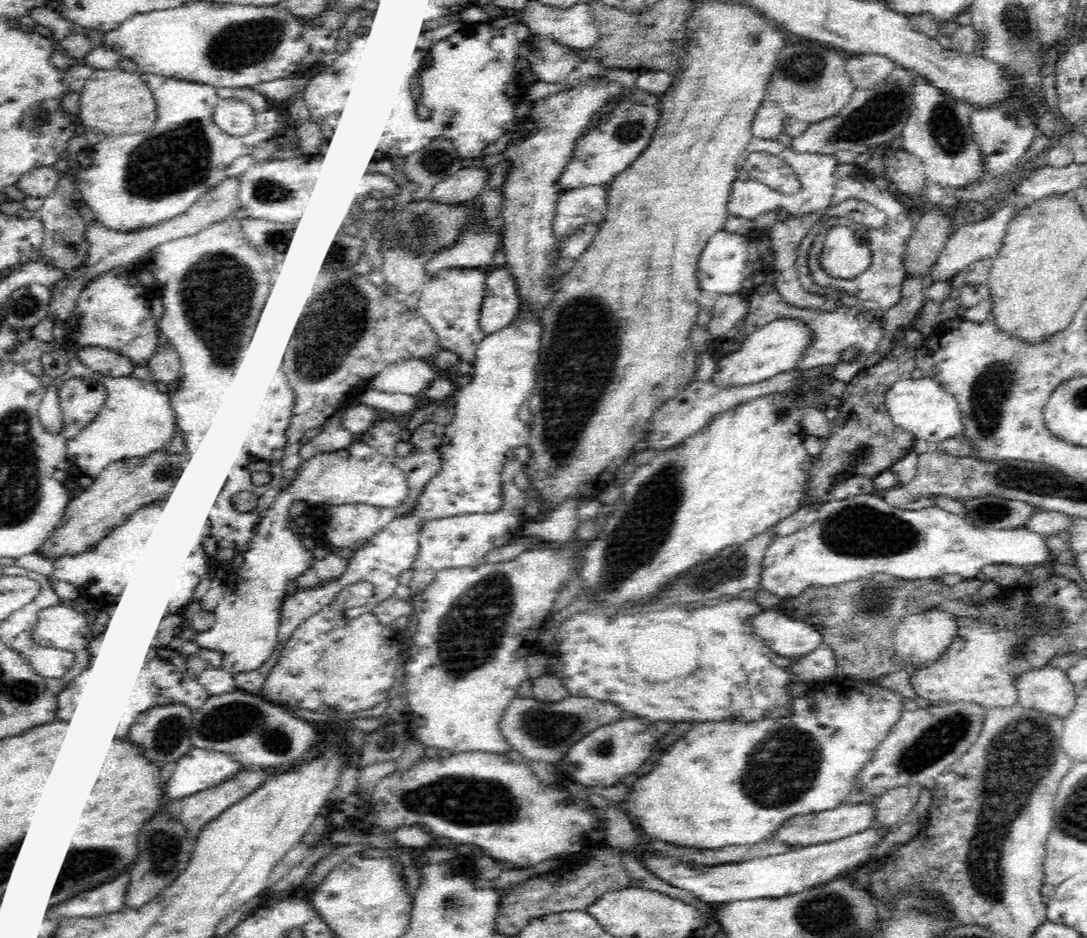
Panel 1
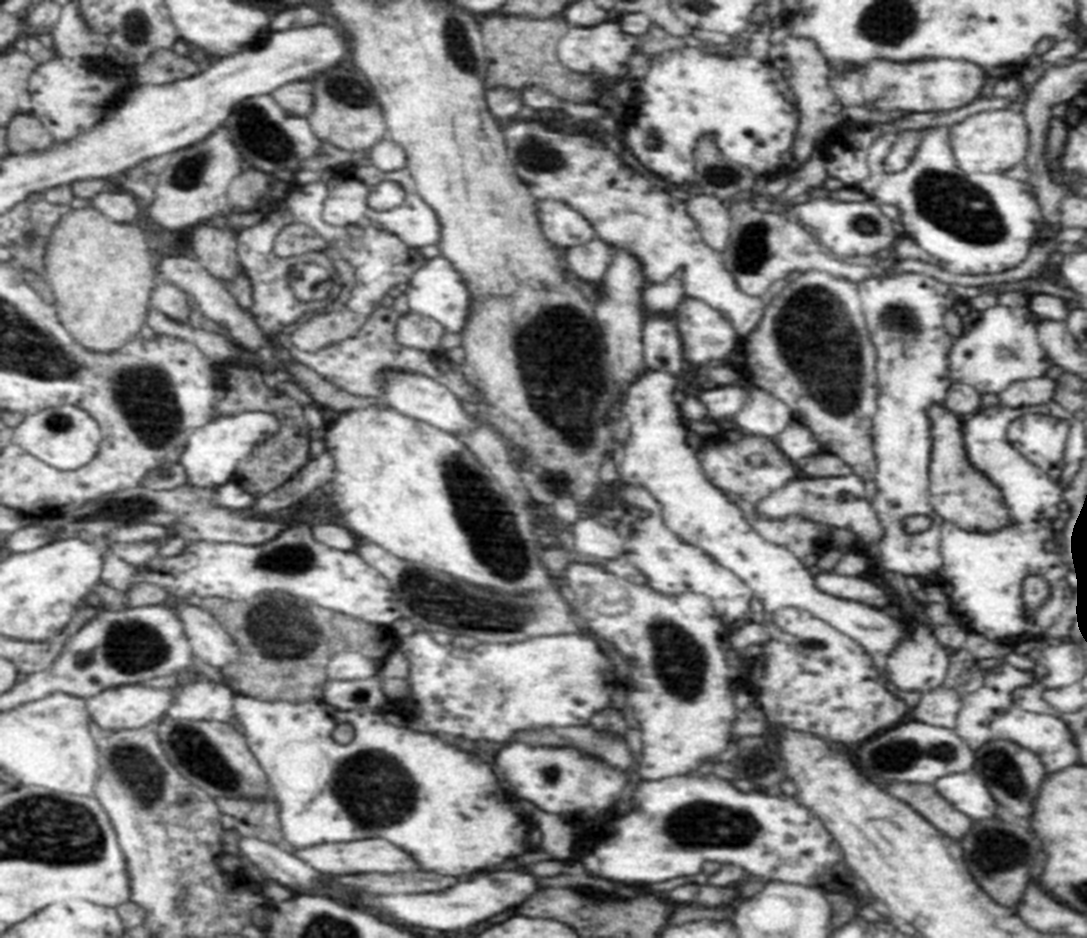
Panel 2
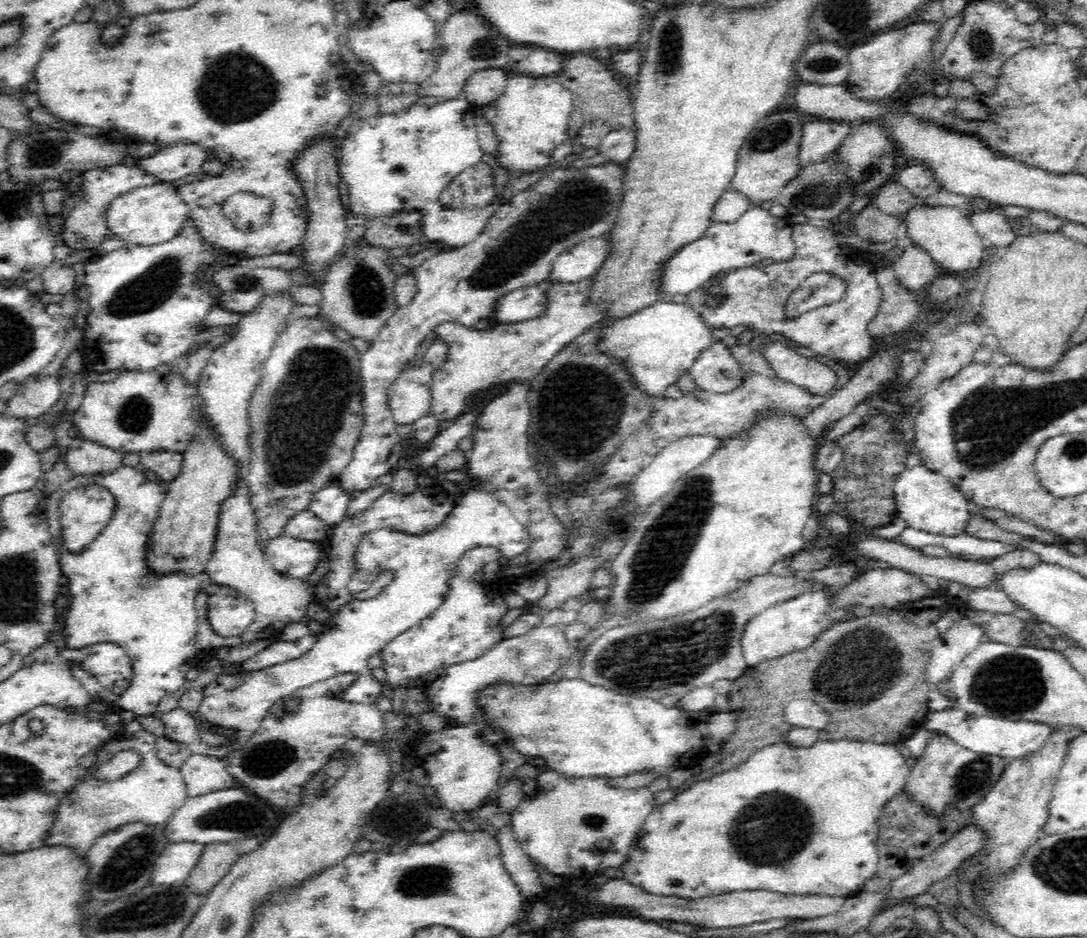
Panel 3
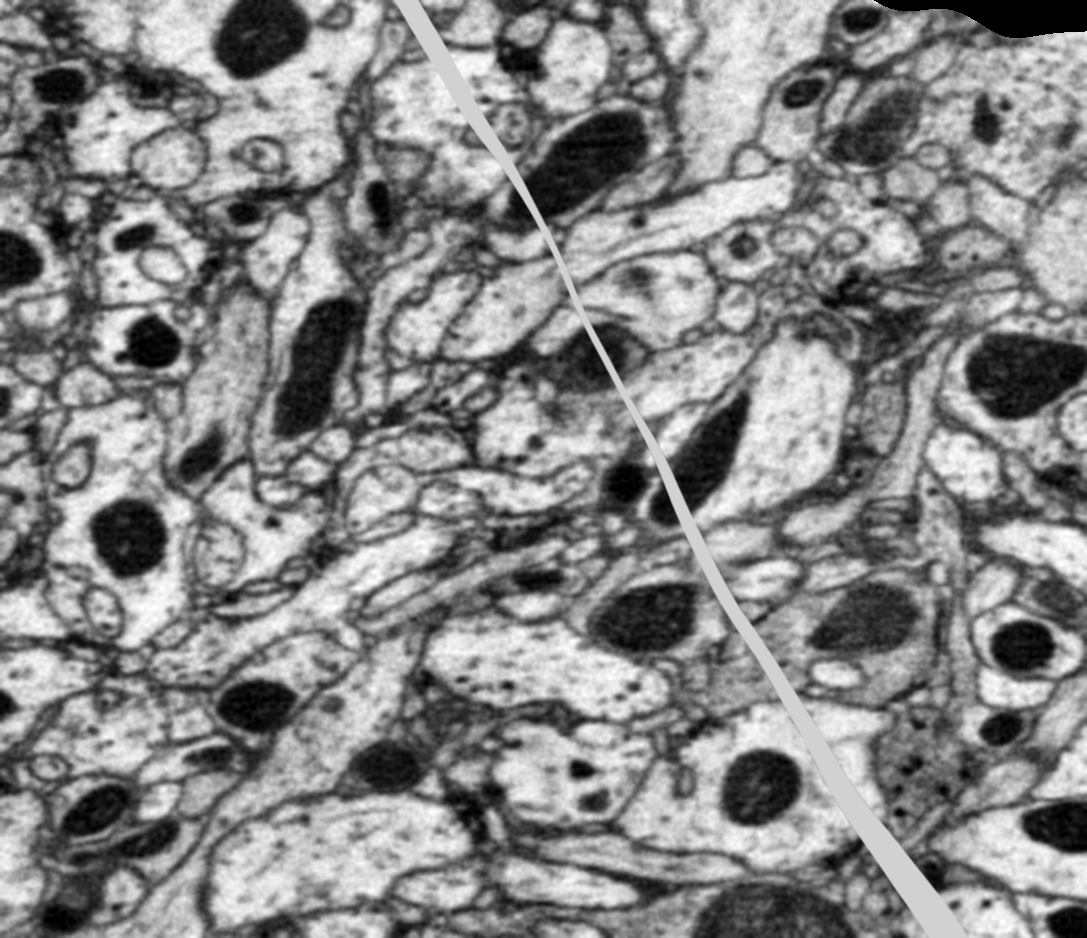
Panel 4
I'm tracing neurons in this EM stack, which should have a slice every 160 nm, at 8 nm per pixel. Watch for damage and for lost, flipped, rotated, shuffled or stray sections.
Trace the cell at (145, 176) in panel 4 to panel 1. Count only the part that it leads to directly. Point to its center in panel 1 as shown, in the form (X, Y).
(118, 101)

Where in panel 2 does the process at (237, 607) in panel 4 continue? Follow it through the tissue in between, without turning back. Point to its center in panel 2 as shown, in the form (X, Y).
(853, 588)

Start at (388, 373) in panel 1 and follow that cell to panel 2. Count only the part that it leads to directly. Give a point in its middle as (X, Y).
(722, 402)

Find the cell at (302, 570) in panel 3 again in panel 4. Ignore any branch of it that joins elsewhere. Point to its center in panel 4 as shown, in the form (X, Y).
(274, 492)

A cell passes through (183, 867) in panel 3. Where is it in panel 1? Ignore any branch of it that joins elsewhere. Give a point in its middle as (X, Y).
(197, 770)

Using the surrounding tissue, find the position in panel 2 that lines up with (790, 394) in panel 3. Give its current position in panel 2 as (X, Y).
(342, 350)

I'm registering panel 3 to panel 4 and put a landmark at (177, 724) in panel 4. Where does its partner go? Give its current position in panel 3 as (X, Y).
(190, 784)

